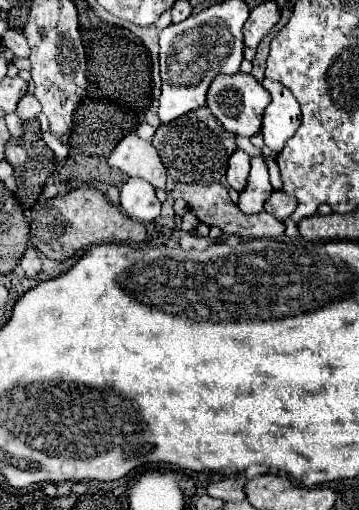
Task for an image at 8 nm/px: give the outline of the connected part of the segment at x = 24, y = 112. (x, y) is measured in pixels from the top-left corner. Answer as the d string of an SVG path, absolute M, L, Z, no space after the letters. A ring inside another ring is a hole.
M25 94L25 96L19 100L17 116L19 116L23 122L37 118L39 112L41 112L41 104L39 104L39 100L37 100L33 94Z

